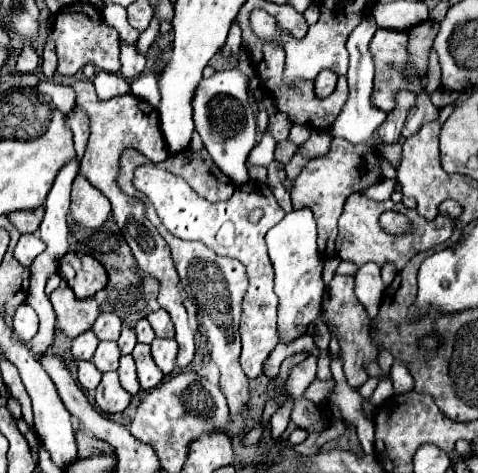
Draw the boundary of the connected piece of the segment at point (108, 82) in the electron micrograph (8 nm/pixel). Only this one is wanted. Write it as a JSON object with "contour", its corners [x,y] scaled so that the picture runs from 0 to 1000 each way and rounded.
{"contour":[[[203,154],[199,167],[195,167],[195,180],[199,180],[199,192],[211,209],[232,209],[232,205],[245,205],[245,201],[257,201],[257,197],[270,197],[270,175],[257,167],[257,163],[245,163],[236,154]]]}

